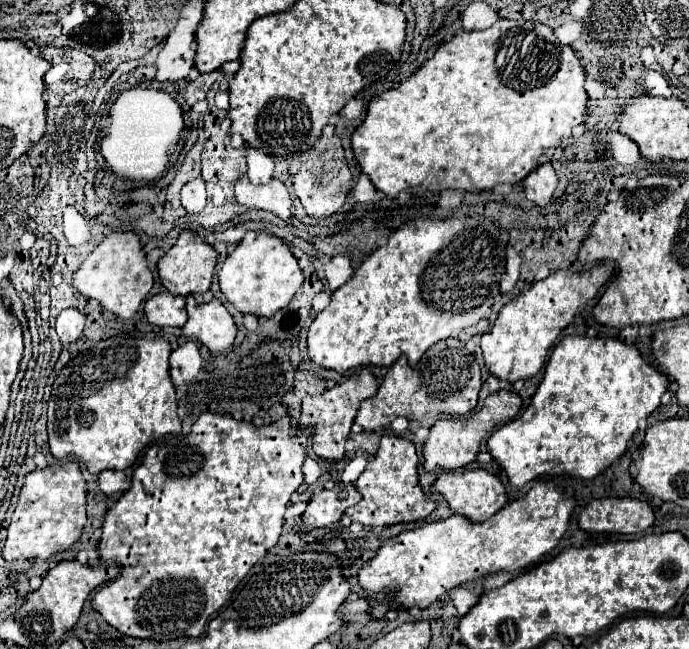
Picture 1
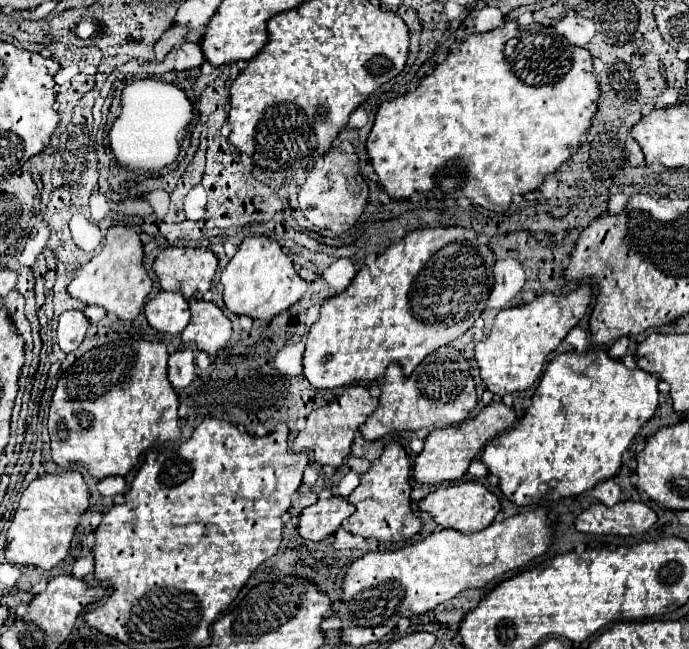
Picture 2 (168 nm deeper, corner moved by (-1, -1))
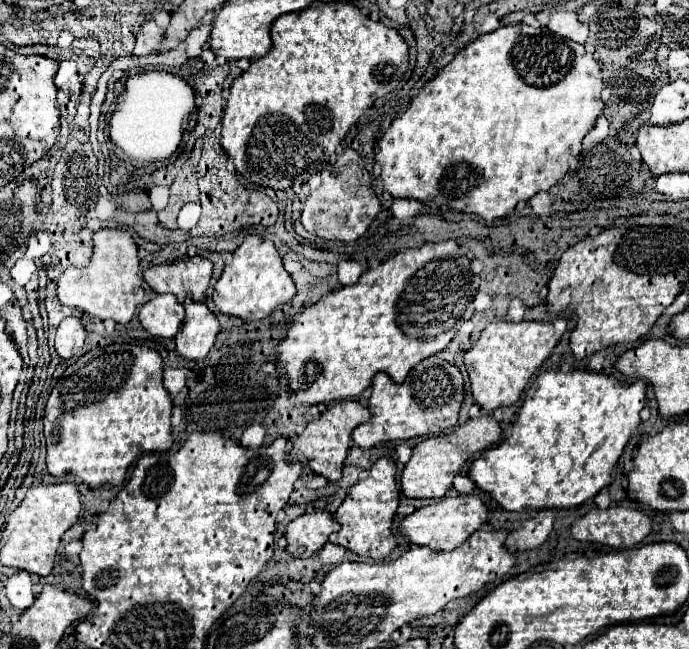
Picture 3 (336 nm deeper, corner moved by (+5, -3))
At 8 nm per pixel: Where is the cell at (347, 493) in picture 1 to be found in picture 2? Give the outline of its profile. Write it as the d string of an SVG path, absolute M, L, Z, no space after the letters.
M332 496L328 500L318 500L316 504L308 506L300 514L298 534L304 540L318 542L318 540L322 540L330 534L336 534L342 520L348 518L352 512L354 512L354 506L342 496Z

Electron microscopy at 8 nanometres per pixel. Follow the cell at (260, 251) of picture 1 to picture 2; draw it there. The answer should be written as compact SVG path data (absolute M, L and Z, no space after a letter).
M246 236L222 272L220 282L224 286L224 304L230 312L260 320L274 318L282 310L296 304L306 292L306 282L294 270L290 256L280 248L276 240L270 240L268 236Z

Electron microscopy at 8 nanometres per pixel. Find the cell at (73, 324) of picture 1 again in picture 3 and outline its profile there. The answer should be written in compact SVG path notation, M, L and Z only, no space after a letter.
M64 318L56 330L56 352L68 360L80 352L84 346L86 330L80 318Z

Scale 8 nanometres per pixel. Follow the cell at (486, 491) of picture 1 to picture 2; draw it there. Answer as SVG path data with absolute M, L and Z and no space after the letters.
M460 482L460 484L448 484L448 486L444 484L436 488L432 494L428 494L424 500L418 502L418 508L422 512L428 512L440 528L454 528L458 532L470 534L470 532L484 530L494 522L496 514L500 512L500 502L484 484Z

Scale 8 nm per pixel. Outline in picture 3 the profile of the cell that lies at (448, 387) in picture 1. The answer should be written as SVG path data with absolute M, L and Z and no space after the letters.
M438 356L426 358L424 362L416 364L404 384L396 384L388 378L388 374L378 372L374 376L372 396L368 400L372 418L352 432L352 440L360 448L372 448L378 442L440 434L446 428L456 426L462 400L464 400L464 378L460 370Z

